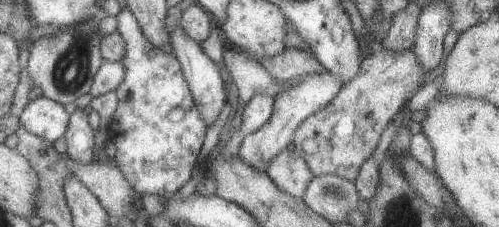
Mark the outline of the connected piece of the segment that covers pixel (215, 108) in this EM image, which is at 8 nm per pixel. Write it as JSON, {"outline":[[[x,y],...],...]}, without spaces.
{"outline":[[[179,24],[172,32],[173,45],[176,47],[176,56],[180,58],[185,75],[188,77],[189,85],[192,86],[193,95],[196,97],[197,107],[201,109],[205,121],[211,127],[215,121],[218,121],[223,113],[223,109],[229,103],[227,97],[227,87],[225,87],[225,79],[223,73],[219,70],[217,63],[207,55],[207,51],[203,49],[202,43],[197,39],[193,39],[190,33],[185,33],[183,25]]]}

